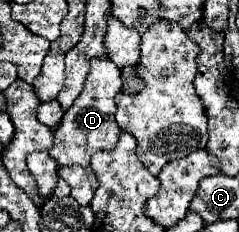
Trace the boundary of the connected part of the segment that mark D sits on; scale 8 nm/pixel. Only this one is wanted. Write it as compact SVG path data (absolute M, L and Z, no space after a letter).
M92 58L90 72L84 84L82 94L76 98L72 108L64 114L60 128L54 134L54 144L50 156L60 166L90 166L90 158L94 152L112 150L120 136L120 126L114 120L116 104L114 96L122 90L122 78L118 66L112 66L108 58Z

